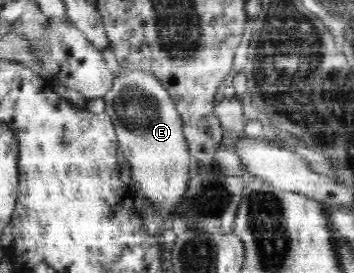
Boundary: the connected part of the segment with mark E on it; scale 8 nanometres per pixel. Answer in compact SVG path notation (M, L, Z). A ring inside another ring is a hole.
M120 67L114 73L112 88L103 98L106 103L104 112L115 125L118 148L129 161L137 191L157 207L167 211L175 209L175 205L187 197L192 155L183 137L184 122L168 89L153 72Z

